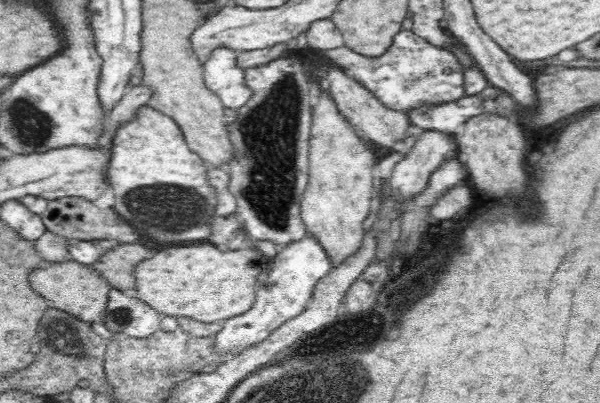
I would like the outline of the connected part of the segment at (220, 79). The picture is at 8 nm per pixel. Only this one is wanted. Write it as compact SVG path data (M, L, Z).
M218 45L202 63L204 82L227 108L241 108L253 96L253 89L245 80L244 70L237 64L235 49Z

